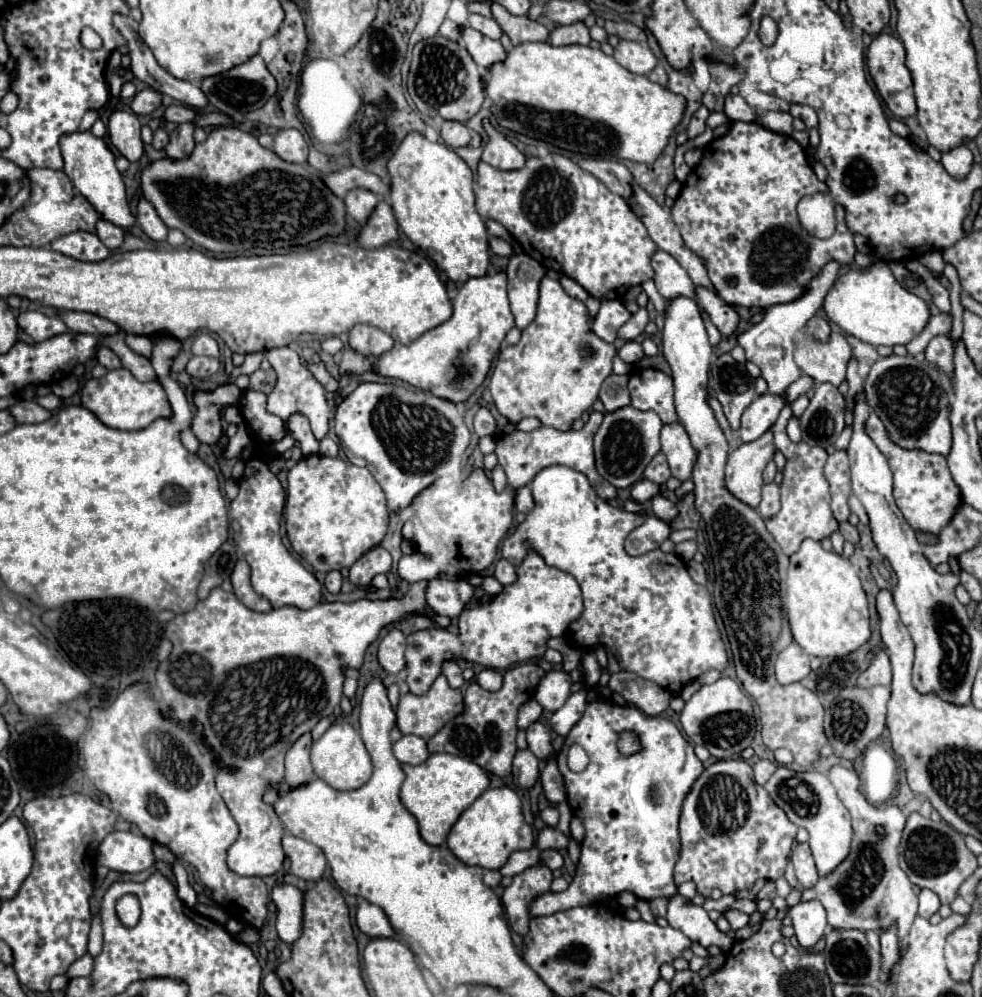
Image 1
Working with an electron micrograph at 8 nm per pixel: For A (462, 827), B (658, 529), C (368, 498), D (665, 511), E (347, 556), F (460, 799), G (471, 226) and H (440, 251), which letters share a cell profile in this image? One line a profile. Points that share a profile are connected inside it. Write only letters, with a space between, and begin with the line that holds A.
A
B
C E
D
F
G H

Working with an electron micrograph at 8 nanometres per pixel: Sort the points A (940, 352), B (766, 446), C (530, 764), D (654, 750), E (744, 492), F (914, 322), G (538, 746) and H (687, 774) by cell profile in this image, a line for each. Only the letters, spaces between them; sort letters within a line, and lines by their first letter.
A
B E
C
D H
F
G

